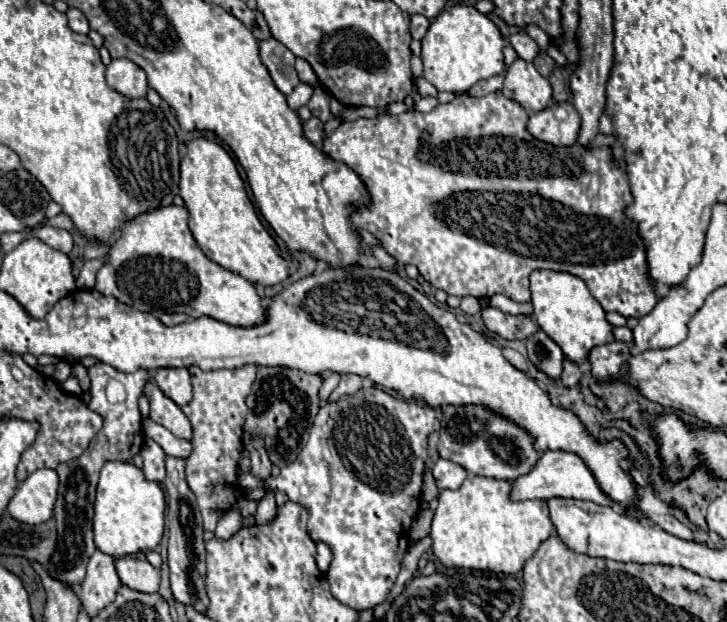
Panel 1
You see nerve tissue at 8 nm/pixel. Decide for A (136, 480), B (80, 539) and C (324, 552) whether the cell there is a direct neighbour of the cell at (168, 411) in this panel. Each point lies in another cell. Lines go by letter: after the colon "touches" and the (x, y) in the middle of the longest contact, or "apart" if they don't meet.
A: apart
B: touches (144, 386)
C: apart

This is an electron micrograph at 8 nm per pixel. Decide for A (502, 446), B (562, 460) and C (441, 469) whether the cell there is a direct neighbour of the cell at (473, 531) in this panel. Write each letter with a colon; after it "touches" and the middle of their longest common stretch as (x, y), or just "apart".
A: touches (490, 477)
B: touches (522, 500)
C: touches (456, 488)

